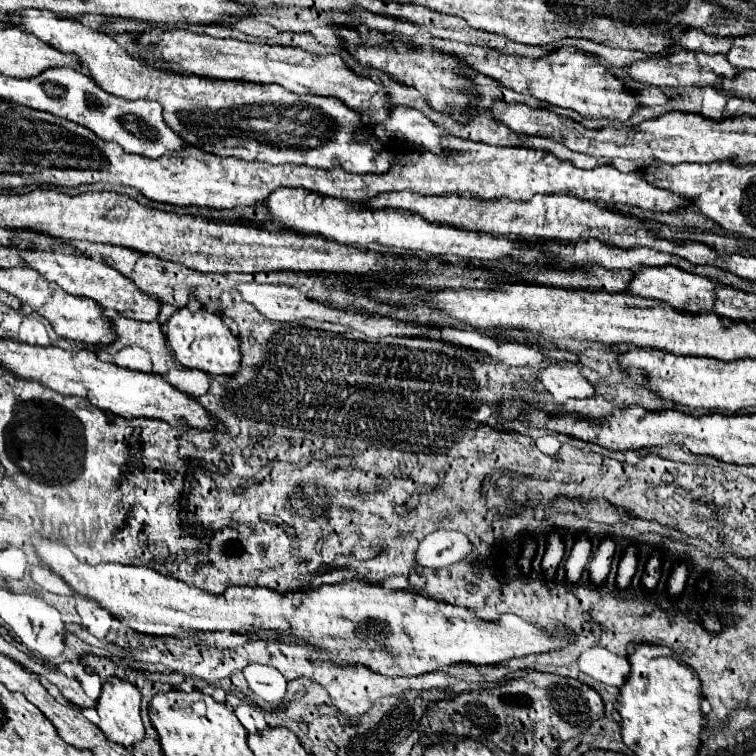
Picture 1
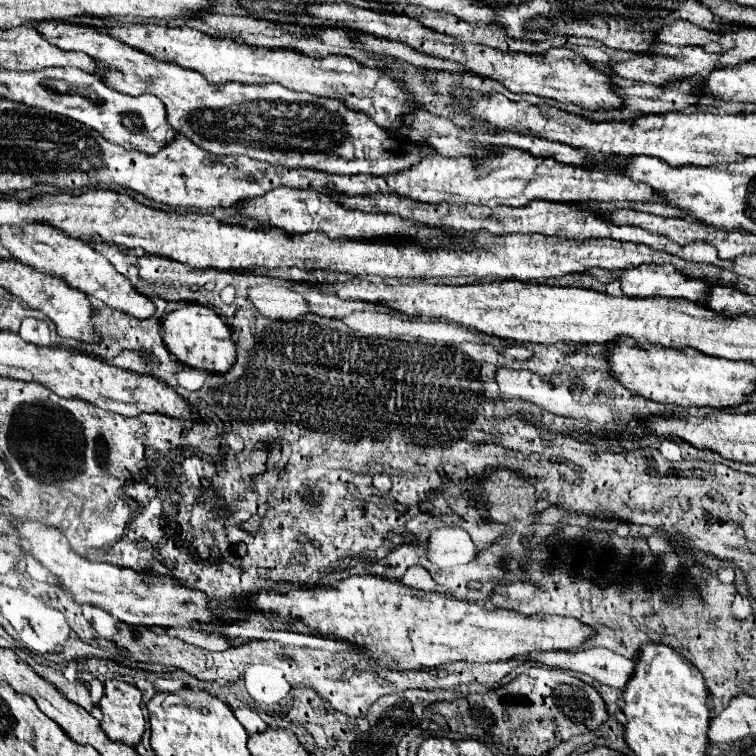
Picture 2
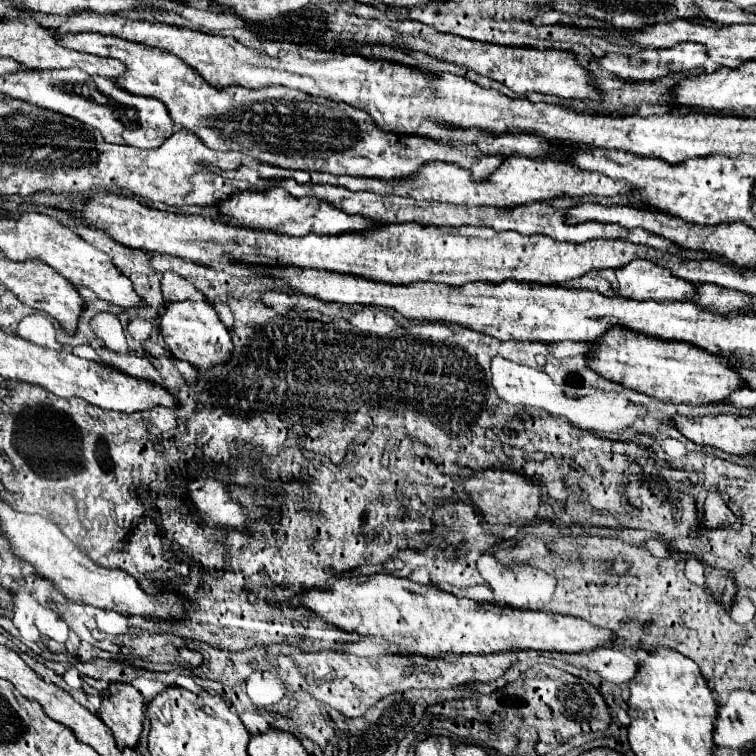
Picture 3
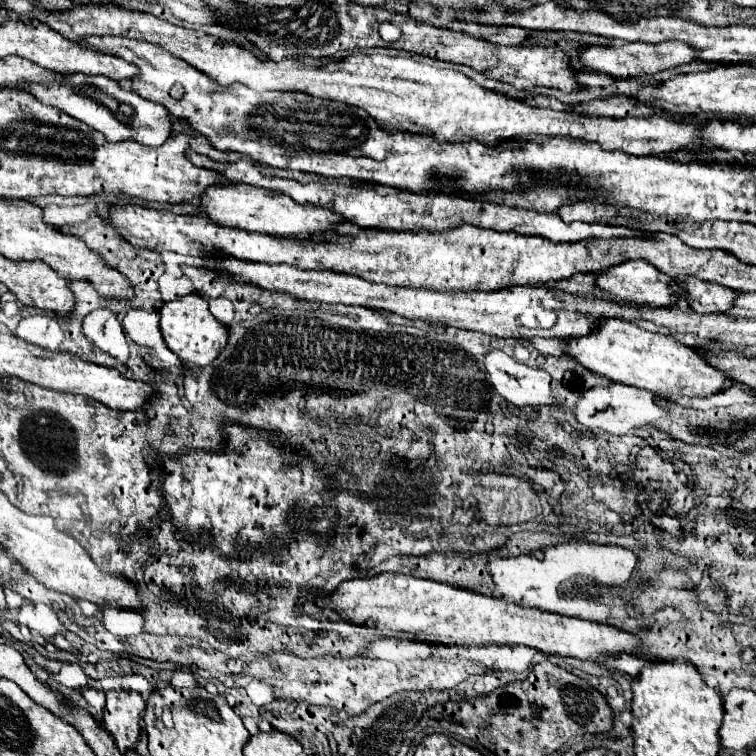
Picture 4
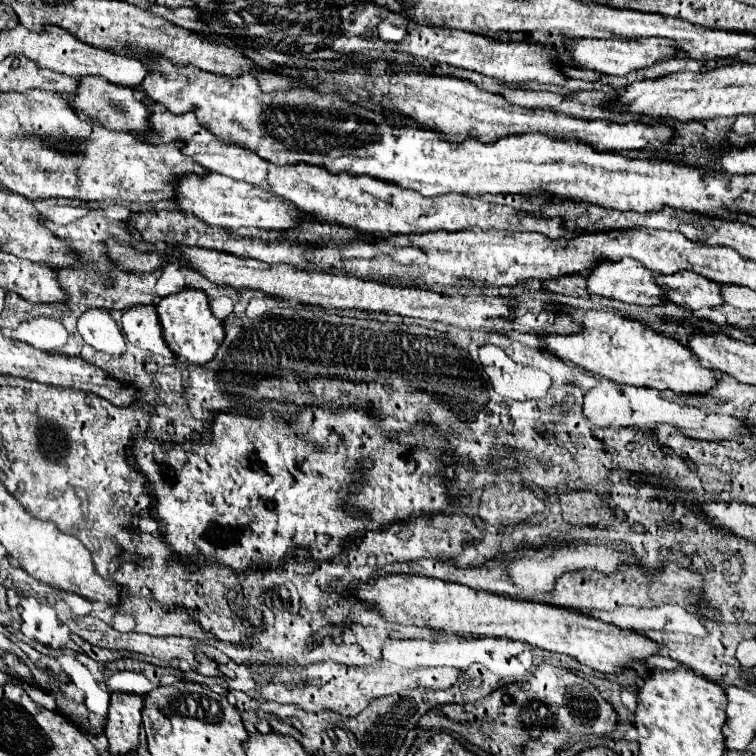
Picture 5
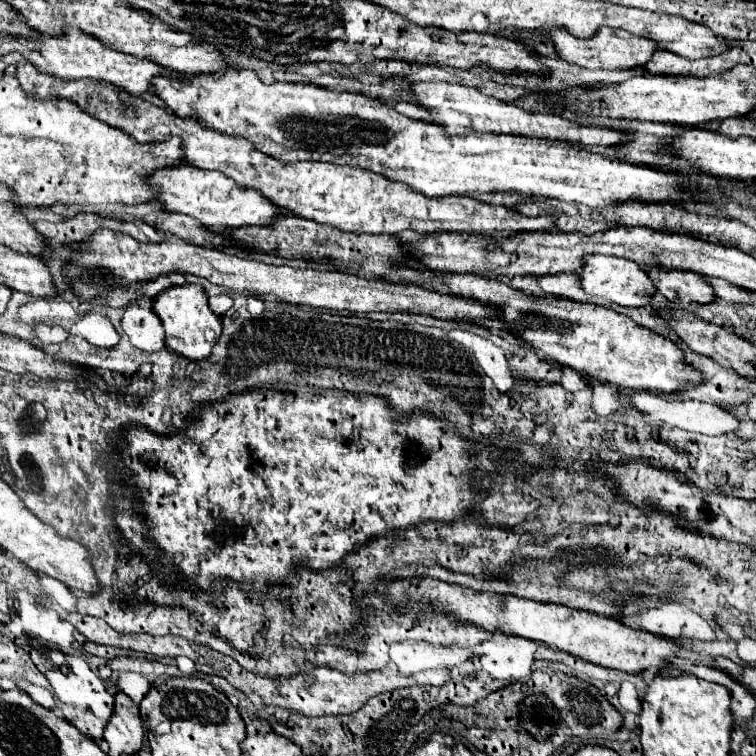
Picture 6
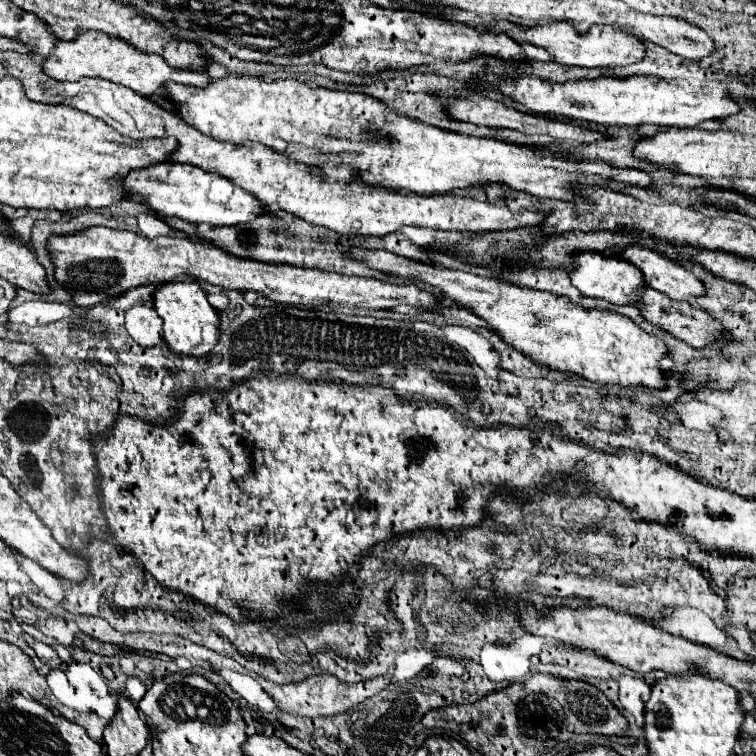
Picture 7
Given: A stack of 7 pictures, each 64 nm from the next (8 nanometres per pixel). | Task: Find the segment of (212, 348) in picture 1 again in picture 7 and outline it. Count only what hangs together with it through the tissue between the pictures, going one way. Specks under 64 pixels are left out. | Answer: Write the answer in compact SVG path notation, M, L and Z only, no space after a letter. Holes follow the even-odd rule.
M166 282L156 288L154 308L164 320L164 340L172 352L184 356L206 356L220 336L220 322L216 308L206 300L198 282Z

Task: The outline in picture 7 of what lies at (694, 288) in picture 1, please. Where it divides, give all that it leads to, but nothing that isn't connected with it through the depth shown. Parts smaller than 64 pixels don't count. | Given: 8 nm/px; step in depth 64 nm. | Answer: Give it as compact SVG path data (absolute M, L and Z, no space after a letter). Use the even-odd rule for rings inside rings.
M578 250L570 254L574 266L570 268L568 276L572 280L572 286L576 286L584 296L588 298L604 298L610 304L634 304L640 300L640 292L646 286L642 272L616 256L606 256L596 250Z

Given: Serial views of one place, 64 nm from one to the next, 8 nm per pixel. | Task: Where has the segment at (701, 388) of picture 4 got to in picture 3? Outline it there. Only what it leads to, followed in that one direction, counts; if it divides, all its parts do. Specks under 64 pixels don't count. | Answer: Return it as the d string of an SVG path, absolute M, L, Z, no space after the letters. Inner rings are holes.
M612 326L598 342L590 344L586 362L594 372L608 380L672 404L700 406L720 402L728 398L734 388L742 386L742 378L730 370L730 362L726 358L710 354L708 350L688 342L644 336L620 326Z

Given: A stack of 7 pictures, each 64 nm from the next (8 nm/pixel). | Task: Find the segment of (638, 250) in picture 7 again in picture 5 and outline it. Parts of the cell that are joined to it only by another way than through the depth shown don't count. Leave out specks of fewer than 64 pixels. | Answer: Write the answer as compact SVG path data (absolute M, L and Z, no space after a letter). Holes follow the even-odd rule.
M676 272L672 276L656 276L668 300L676 304L684 304L692 310L722 306L724 300L720 296L720 284L712 284L712 280L704 280L704 276L696 276L694 272Z

